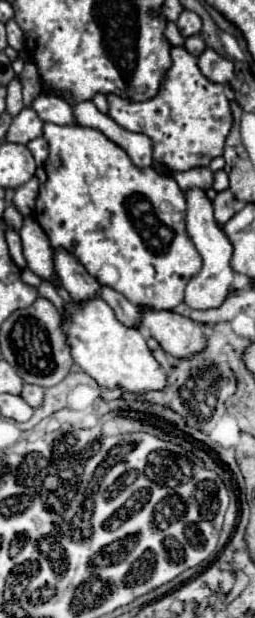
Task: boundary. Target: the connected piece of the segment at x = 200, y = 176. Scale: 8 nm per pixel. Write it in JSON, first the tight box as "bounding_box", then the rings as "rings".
{"bounding_box":[171,168,213,192],"rings":[[[193,168],[193,170],[187,170],[187,172],[175,172],[171,176],[177,180],[177,184],[183,192],[187,192],[189,188],[207,190],[207,188],[213,186],[213,172],[209,168]]]}

